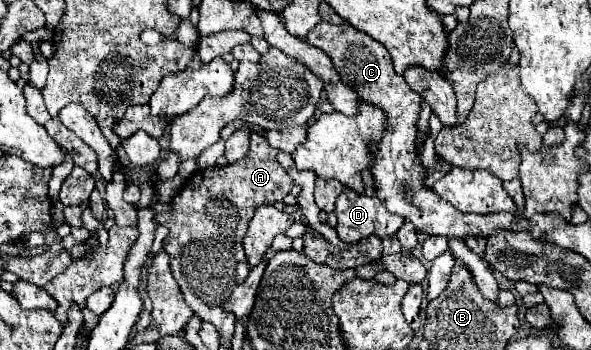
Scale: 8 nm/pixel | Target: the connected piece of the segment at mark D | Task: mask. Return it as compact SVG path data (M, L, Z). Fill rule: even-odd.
M363 177L365 183L365 193L359 195L351 189L343 189L343 193L337 197L337 205L335 205L335 215L337 215L337 235L339 239L347 241L347 243L357 243L363 237L369 235L377 235L377 237L389 237L395 235L397 229L403 225L403 217L389 213L387 209L383 209L383 203L379 201L379 197L375 197L375 179L373 177Z

